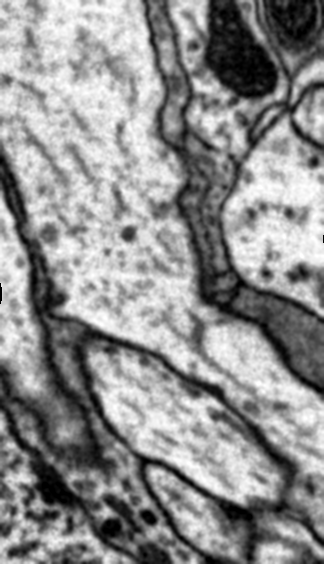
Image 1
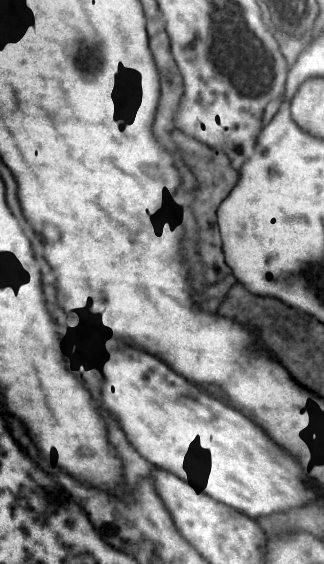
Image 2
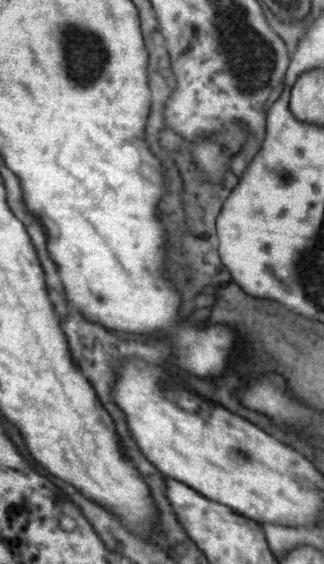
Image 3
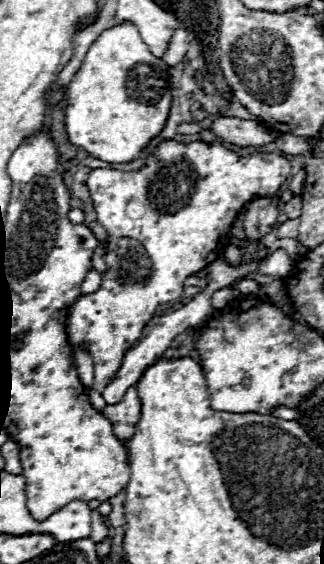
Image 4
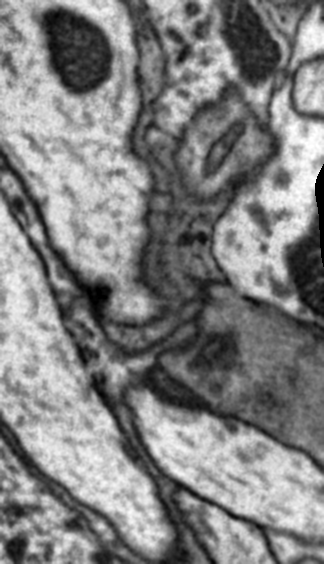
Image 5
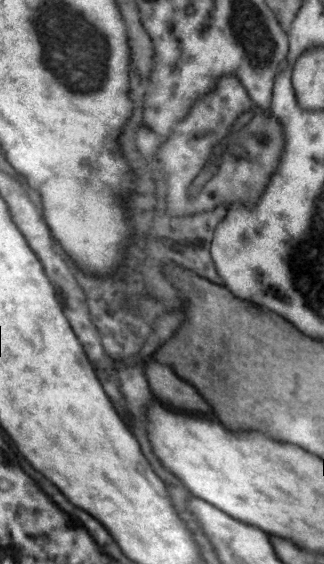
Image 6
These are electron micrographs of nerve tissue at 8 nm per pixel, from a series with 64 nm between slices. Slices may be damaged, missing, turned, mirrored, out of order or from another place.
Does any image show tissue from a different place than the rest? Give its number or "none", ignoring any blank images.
4

